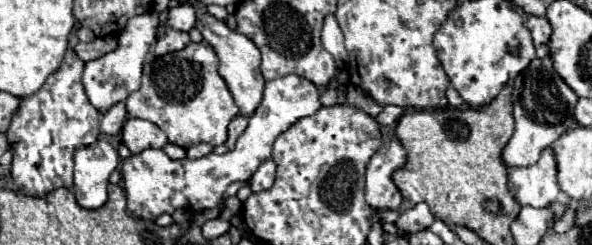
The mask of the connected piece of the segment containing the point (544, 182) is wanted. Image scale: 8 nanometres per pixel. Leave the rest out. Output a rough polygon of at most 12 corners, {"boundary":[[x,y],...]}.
{"boundary":[[552,148],[528,168],[510,168],[508,186],[520,206],[556,202]]}

